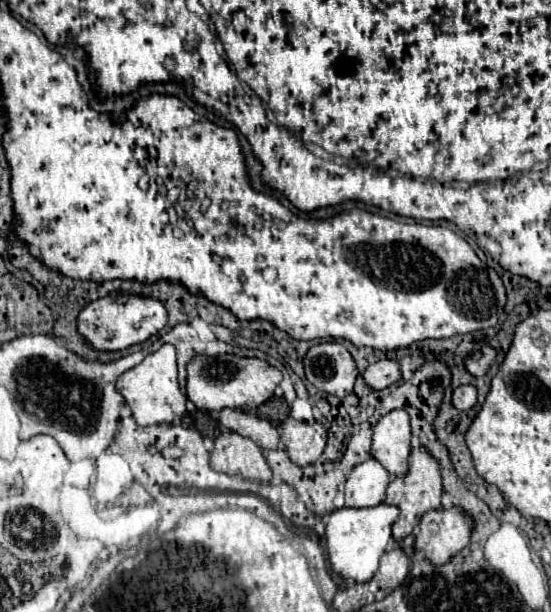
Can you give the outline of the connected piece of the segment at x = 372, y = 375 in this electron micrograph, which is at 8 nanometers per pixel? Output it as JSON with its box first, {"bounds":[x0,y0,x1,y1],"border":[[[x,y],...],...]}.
{"bounds":[363,359,401,391],"border":[[[381,359],[381,361],[367,367],[367,371],[363,373],[363,379],[375,391],[385,389],[385,387],[389,387],[401,379],[399,363],[393,359]]]}

